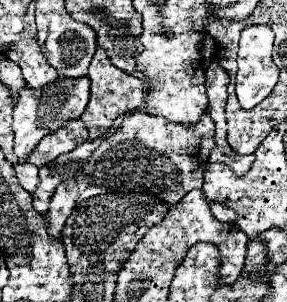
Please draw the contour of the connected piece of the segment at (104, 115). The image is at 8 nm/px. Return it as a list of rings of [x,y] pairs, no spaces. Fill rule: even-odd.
[[[97,45],[97,51],[95,51],[95,57],[93,57],[93,61],[89,65],[89,75],[87,77],[91,81],[91,97],[89,97],[89,105],[87,105],[85,113],[81,115],[81,121],[85,123],[85,127],[89,131],[90,141],[105,135],[109,125],[113,125],[115,117],[119,117],[121,113],[131,111],[131,109],[141,109],[145,105],[145,101],[147,101],[149,89],[147,89],[145,81],[117,69],[109,61],[109,57],[107,57],[107,53],[105,53],[105,49],[101,45]]]

